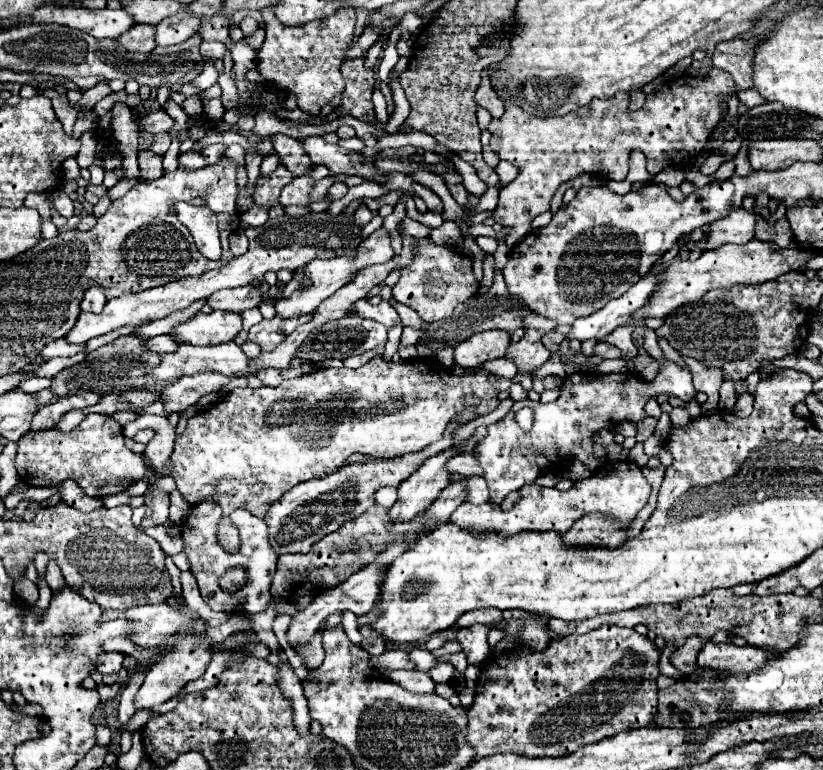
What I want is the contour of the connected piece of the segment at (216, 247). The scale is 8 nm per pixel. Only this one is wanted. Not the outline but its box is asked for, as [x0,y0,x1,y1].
[176,202,222,260]

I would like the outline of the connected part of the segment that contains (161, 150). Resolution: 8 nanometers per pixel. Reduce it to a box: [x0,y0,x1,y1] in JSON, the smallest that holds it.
[152,134,172,154]

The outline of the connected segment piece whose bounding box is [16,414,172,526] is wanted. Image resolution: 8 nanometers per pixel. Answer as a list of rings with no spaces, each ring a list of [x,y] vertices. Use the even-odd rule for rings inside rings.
[[[88,414],[80,422],[80,426],[70,432],[62,432],[58,428],[26,432],[18,440],[16,468],[20,480],[28,486],[58,486],[62,480],[72,478],[92,498],[124,492],[130,484],[142,480],[148,484],[148,492],[144,494],[144,506],[150,510],[150,516],[142,518],[142,526],[158,526],[168,520],[170,496],[156,488],[156,480],[160,476],[172,474],[172,462],[168,460],[162,470],[152,470],[142,454],[126,448],[122,426],[112,416]]]

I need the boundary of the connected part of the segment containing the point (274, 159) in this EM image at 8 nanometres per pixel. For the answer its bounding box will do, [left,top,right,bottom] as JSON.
[260,154,280,176]

